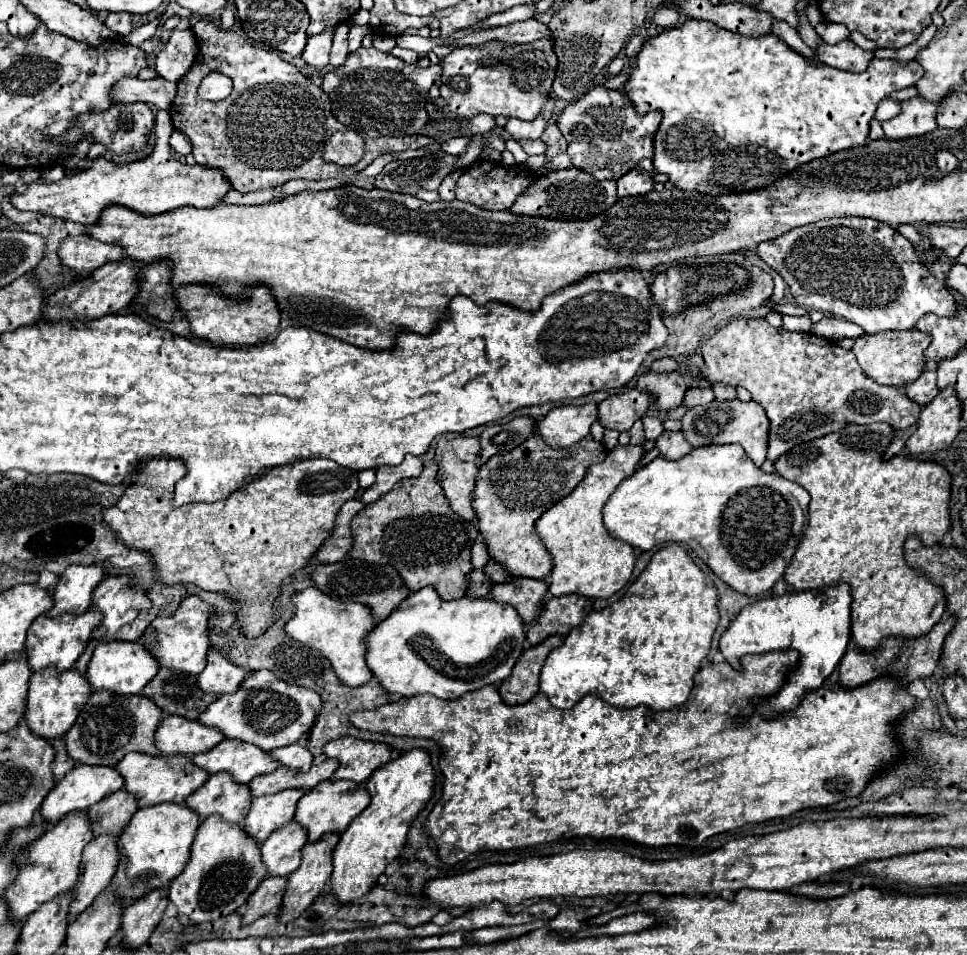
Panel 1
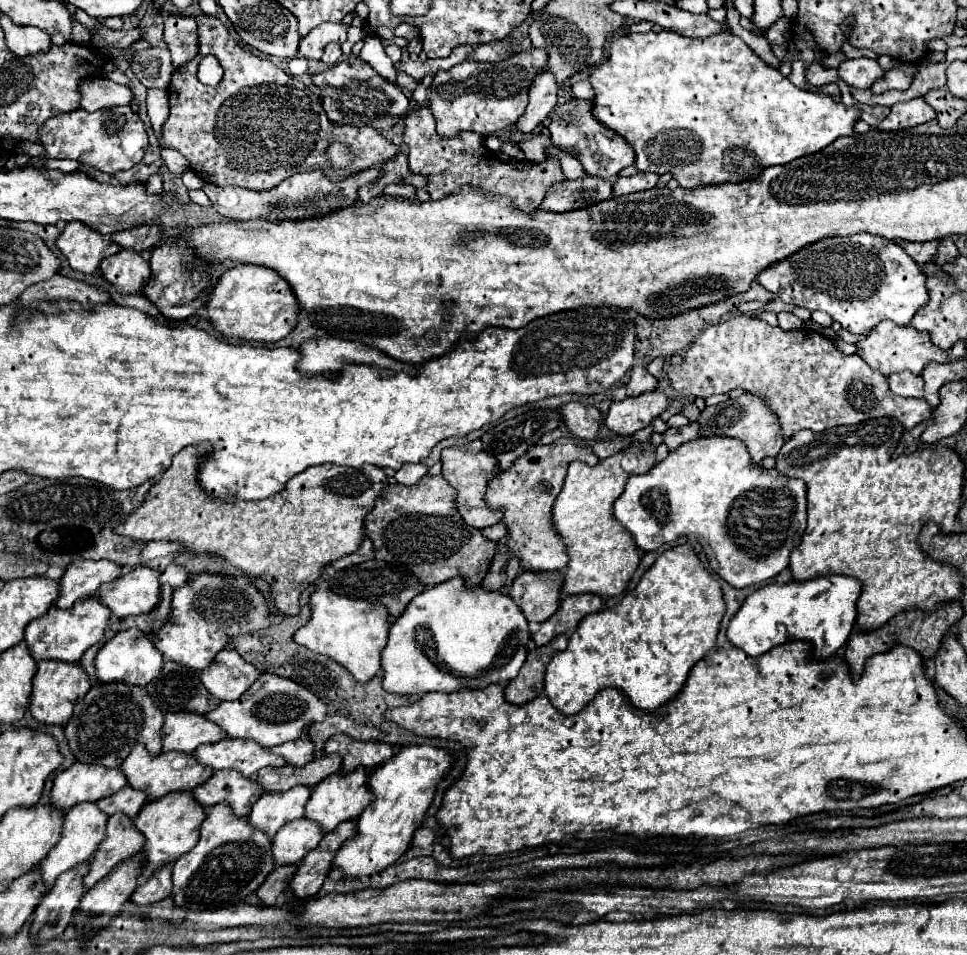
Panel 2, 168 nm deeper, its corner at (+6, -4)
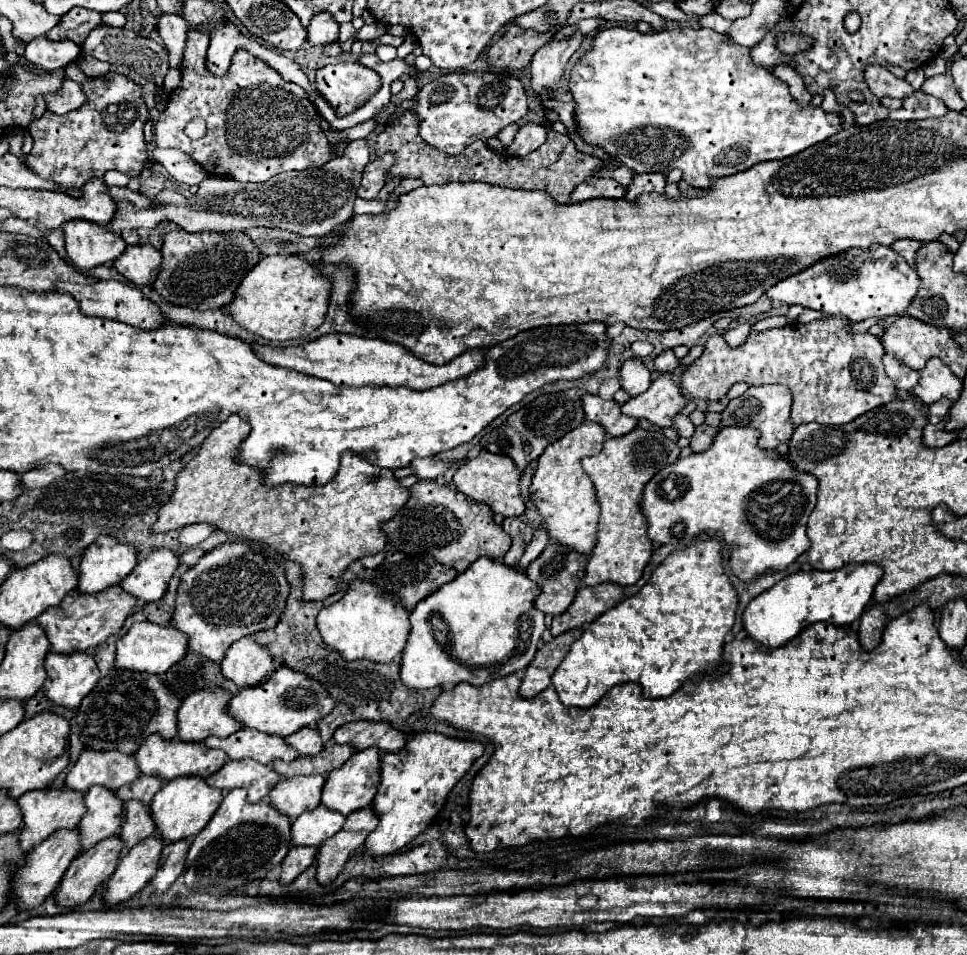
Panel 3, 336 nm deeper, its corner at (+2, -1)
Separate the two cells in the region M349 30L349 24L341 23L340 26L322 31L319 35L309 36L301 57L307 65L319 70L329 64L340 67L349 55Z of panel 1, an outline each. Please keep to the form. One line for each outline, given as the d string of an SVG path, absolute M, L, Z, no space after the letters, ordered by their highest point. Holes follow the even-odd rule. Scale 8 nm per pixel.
M341 23L335 28L333 44L329 55L329 64L332 67L343 65L349 55L348 32L350 25Z
M335 27L322 31L319 35L309 36L301 57L307 65L319 70L329 65L329 55L333 44Z

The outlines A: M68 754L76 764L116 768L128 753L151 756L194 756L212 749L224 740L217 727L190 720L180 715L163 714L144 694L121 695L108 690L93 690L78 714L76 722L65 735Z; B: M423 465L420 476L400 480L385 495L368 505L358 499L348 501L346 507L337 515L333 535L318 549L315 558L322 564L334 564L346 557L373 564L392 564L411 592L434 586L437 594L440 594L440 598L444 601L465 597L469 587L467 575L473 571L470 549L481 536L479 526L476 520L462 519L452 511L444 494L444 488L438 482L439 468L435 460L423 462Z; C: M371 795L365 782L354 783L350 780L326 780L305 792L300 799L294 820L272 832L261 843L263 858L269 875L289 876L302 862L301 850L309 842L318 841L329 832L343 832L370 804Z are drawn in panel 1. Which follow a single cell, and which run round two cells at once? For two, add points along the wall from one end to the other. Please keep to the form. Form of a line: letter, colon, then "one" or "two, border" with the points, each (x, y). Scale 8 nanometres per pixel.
A: two, border (164, 715), (154, 731), (154, 744), (161, 754)
B: two, border (365, 505), (350, 522), (353, 541), (348, 556)
C: two, border (294, 820), (307, 829), (308, 842)

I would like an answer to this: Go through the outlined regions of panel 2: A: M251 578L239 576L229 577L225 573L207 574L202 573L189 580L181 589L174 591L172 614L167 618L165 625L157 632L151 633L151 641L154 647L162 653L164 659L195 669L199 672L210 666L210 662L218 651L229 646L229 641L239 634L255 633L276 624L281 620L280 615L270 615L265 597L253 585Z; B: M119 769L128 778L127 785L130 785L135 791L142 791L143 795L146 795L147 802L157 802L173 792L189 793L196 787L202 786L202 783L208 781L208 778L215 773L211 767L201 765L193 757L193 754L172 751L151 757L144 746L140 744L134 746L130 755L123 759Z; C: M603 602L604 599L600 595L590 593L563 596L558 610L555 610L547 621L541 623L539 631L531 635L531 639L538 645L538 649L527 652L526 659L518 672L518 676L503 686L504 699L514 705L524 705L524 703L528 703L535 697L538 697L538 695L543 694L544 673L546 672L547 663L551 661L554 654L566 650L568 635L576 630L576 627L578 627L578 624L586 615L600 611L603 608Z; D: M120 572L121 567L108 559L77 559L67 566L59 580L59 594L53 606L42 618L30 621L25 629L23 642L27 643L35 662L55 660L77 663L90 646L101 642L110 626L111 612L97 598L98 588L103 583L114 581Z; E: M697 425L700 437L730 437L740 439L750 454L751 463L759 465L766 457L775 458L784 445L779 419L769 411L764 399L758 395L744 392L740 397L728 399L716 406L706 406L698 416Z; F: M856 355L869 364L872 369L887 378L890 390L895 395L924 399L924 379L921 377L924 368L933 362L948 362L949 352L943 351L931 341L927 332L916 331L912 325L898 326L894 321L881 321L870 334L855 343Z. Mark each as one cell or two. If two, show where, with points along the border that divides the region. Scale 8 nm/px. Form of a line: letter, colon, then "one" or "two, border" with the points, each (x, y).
A: one
B: one
C: two, border (568, 634), (558, 634), (550, 642), (538, 646)
D: two, border (96, 596), (80, 599), (67, 608), (53, 606)
E: one
F: two, border (920, 375), (914, 374), (910, 370), (903, 370), (893, 372), (887, 378)

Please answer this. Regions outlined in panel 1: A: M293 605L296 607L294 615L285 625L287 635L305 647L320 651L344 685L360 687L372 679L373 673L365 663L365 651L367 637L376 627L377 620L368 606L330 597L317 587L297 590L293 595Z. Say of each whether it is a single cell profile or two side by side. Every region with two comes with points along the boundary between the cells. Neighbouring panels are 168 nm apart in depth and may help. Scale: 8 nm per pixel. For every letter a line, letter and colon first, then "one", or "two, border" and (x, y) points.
A: one

